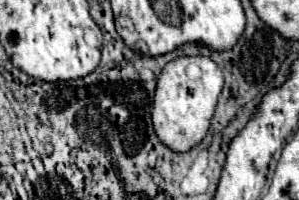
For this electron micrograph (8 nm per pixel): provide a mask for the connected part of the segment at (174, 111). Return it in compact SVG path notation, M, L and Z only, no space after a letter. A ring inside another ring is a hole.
M180 57L168 63L158 77L156 97L152 103L152 125L160 143L164 143L174 153L184 153L200 145L210 129L222 87L222 71L210 57Z

